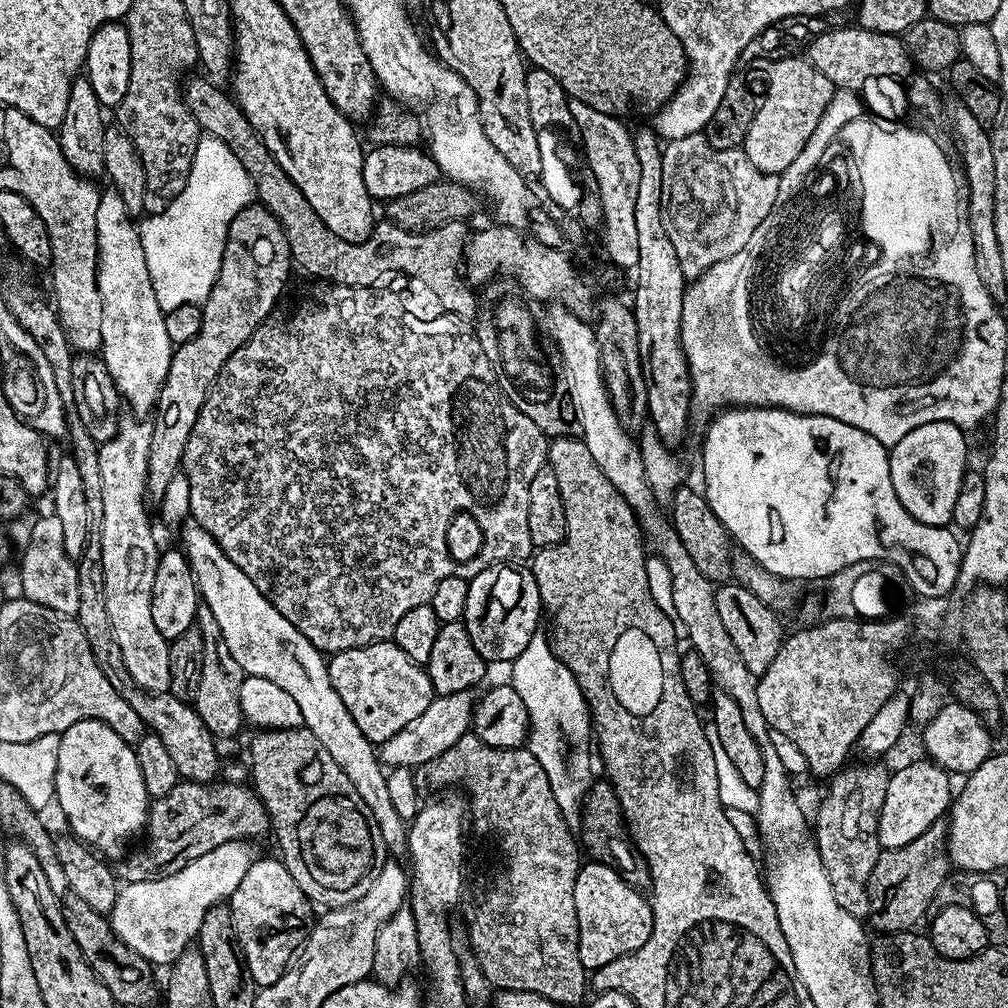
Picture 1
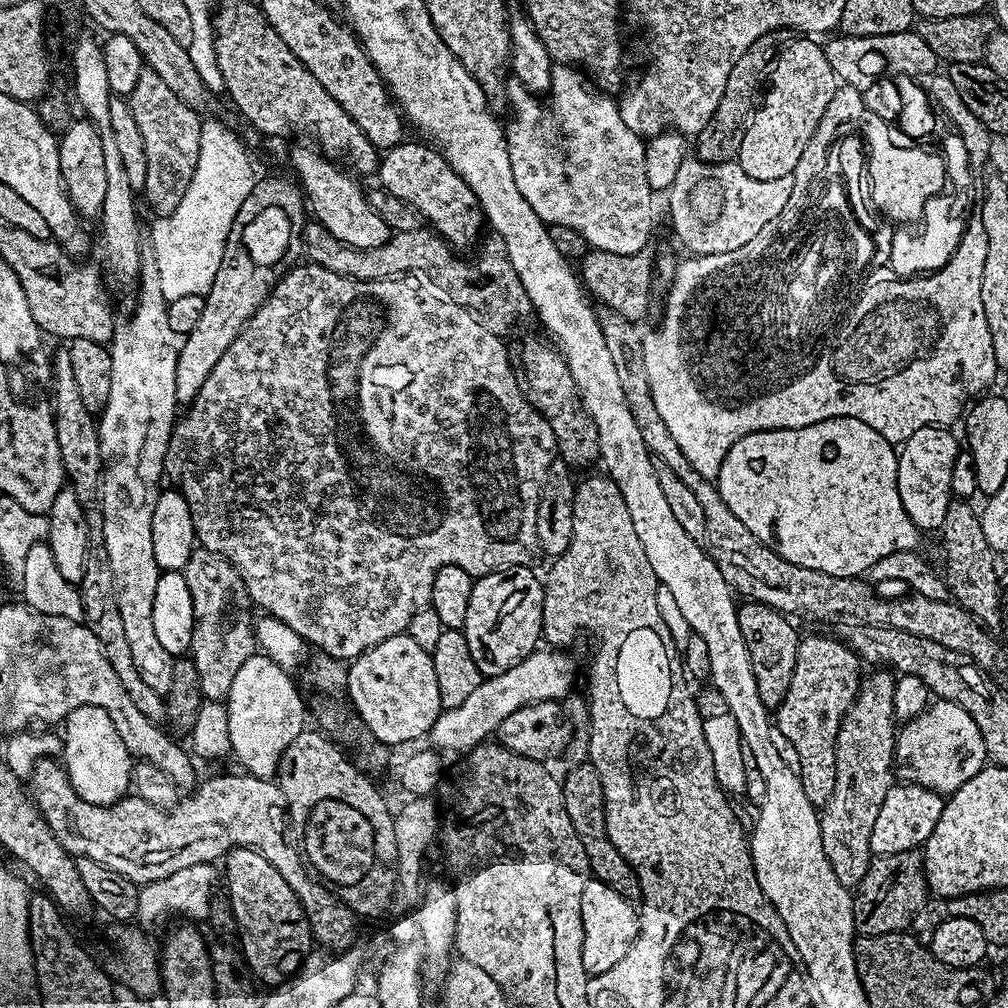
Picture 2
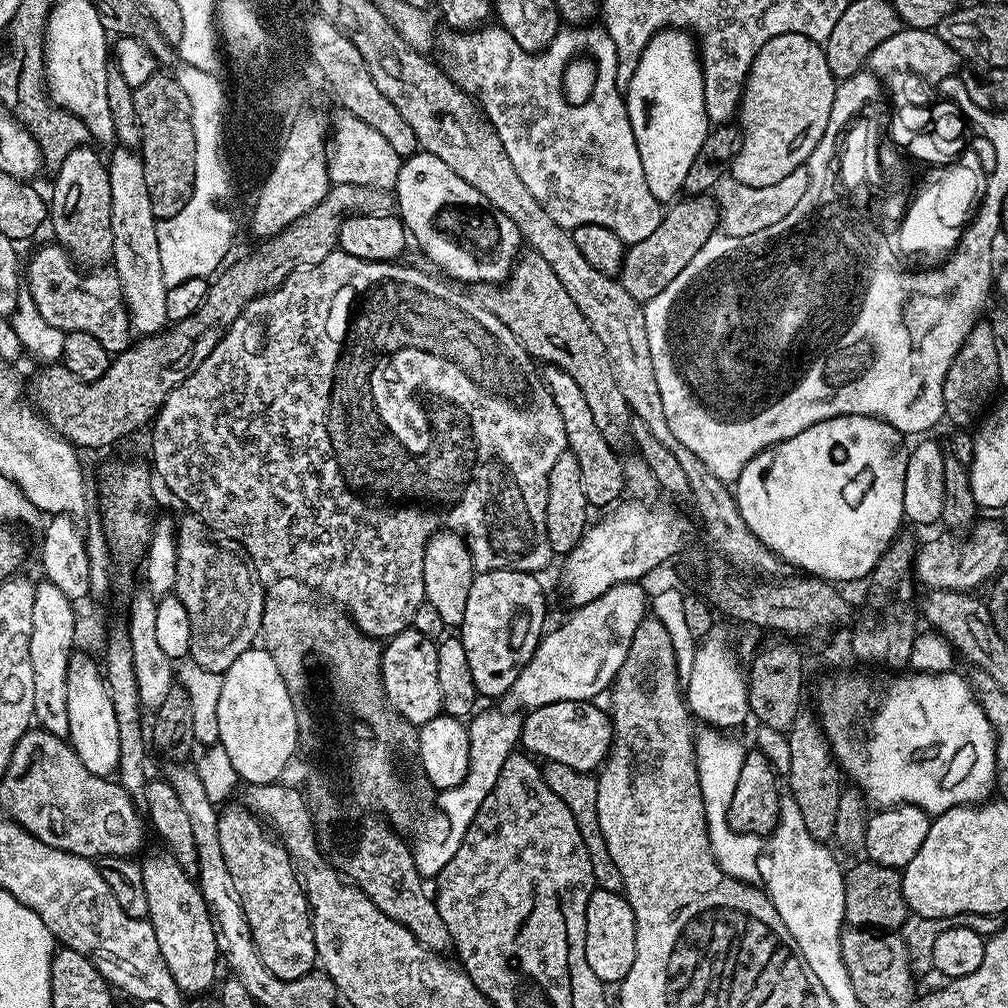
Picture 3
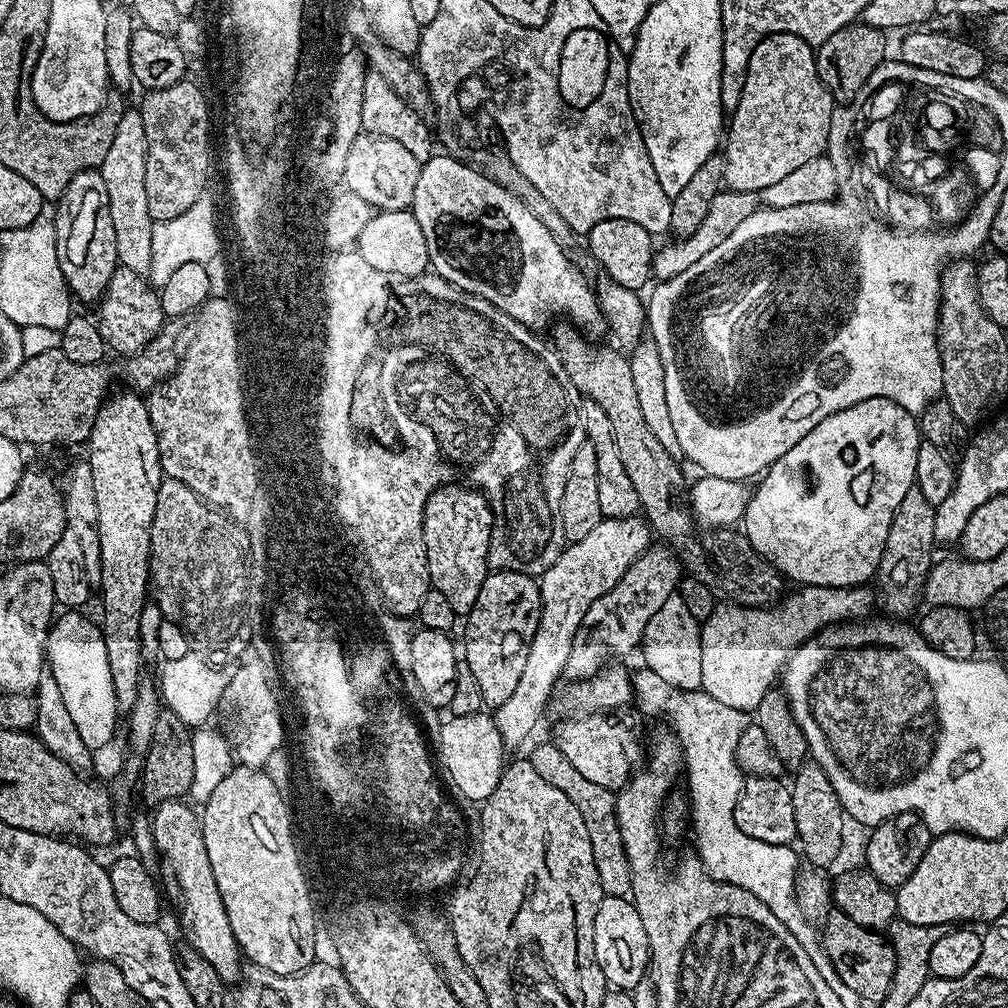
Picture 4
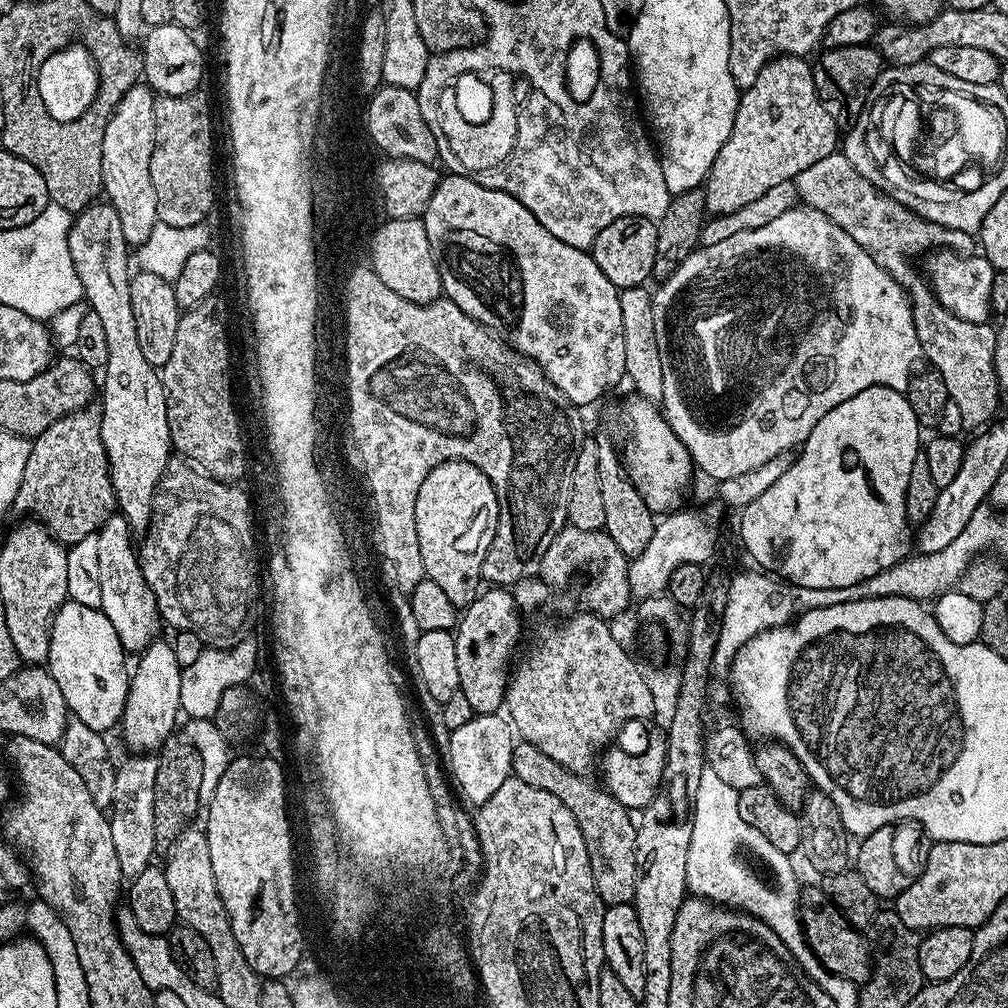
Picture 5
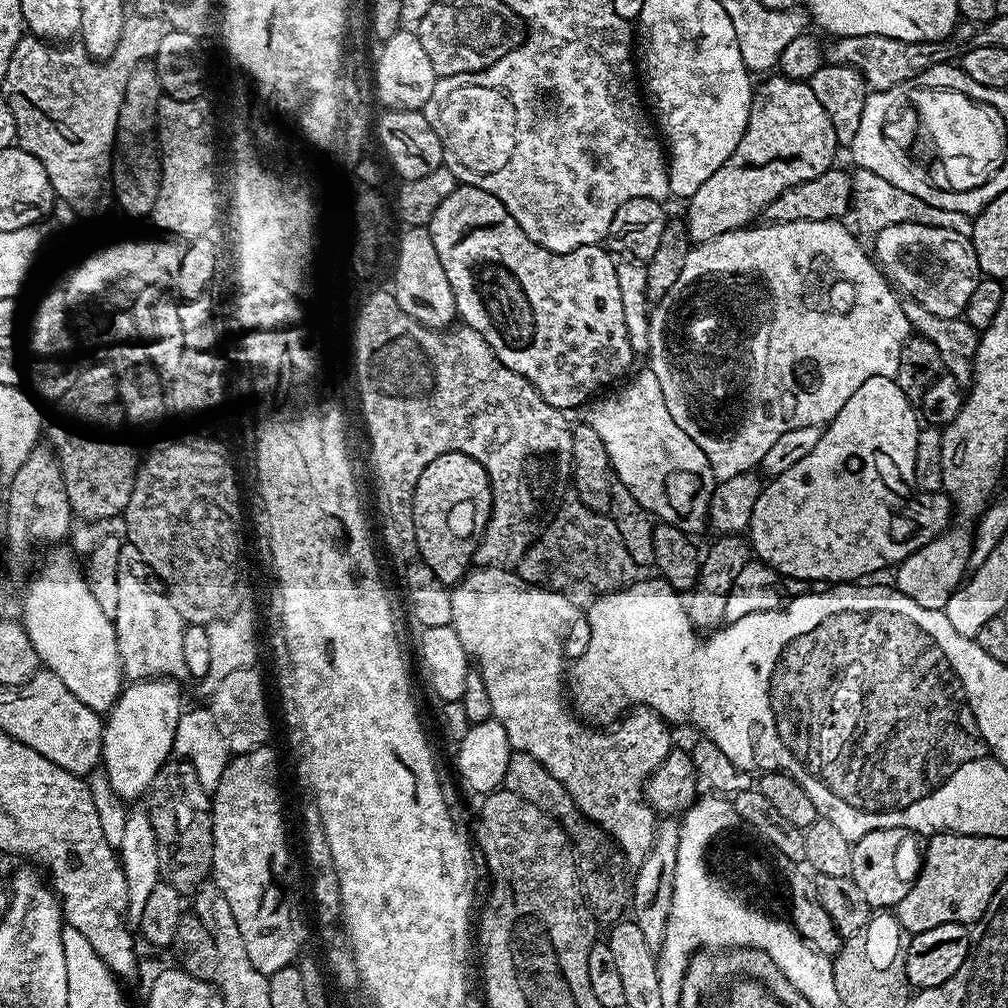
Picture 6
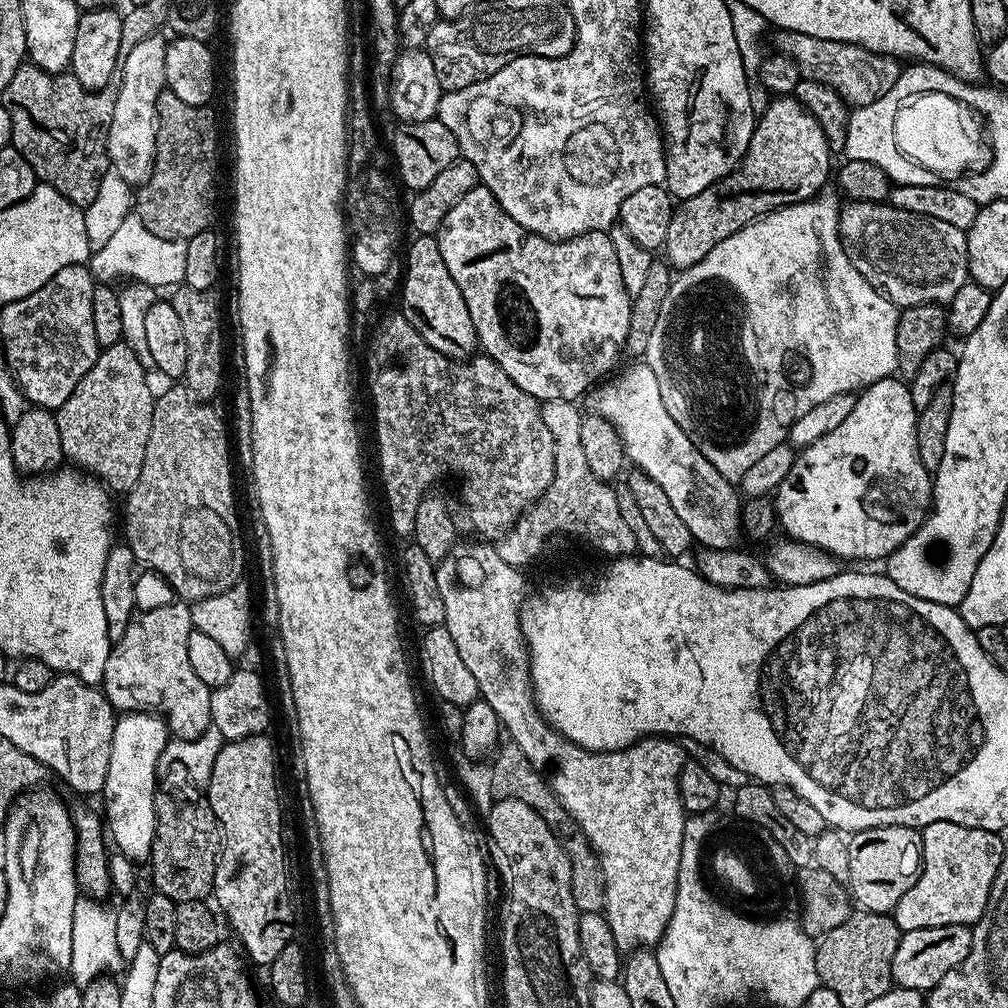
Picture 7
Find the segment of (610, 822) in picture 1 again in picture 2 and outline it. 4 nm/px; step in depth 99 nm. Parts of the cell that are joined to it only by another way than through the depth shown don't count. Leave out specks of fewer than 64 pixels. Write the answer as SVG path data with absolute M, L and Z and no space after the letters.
M590 762L576 764L565 776L562 776L560 789L566 806L566 814L570 814L570 823L578 838L582 838L582 850L586 850L588 871L595 879L601 880L610 890L622 894L622 898L633 902L640 900L640 879L636 872L618 854L614 842L606 834L606 818L604 817L604 795L602 794L602 778L598 778L598 770Z

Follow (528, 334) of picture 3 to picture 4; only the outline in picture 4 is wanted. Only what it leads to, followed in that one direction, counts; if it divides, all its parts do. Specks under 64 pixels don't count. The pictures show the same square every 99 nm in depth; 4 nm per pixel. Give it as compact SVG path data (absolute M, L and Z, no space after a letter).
M566 322L557 323L554 332L554 348L558 354L557 363L567 378L569 385L587 399L600 405L610 421L614 446L617 447L618 458L637 491L641 511L651 531L667 543L680 540L683 532L692 532L694 521L691 515L680 508L675 508L678 492L682 485L676 476L682 466L674 457L666 453L658 438L654 437L639 407L638 392L634 387L634 374L631 373L627 357L616 347L594 346L580 330Z

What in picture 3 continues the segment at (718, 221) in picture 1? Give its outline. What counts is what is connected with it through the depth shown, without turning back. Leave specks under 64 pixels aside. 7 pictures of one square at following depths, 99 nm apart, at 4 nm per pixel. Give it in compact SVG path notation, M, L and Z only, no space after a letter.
M807 167L794 170L782 178L782 182L774 182L774 186L746 186L736 180L725 178L714 189L714 200L720 210L719 231L726 236L745 236L758 234L758 230L766 230L774 222L786 218L798 205L802 196L807 192L809 176Z

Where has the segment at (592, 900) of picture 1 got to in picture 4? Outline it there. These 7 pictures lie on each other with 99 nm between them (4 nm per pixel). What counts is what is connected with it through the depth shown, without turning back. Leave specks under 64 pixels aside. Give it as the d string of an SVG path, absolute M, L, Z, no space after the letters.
M606 896L594 914L594 958L605 981L616 990L635 990L650 972L646 926L628 896Z

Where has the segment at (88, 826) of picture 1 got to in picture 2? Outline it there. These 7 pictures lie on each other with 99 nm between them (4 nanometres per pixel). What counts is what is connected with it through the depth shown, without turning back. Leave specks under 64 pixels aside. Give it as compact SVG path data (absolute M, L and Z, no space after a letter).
M82 706L63 721L63 728L62 763L77 794L91 804L114 804L129 795L134 757L122 746L110 714L98 706Z

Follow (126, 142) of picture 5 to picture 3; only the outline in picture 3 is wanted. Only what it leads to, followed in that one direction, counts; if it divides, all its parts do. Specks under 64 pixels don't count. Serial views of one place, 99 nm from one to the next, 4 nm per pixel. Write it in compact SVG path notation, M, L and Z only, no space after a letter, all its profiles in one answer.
M123 146L117 149L112 158L108 158L106 162L110 178L110 226L114 234L111 263L122 282L122 294L128 307L128 319L132 321L133 333L146 337L165 331L169 323L166 314L166 296L169 287L162 278L162 258L158 254L158 234L156 233L158 221L150 206L150 194L146 191L144 161L135 151Z

